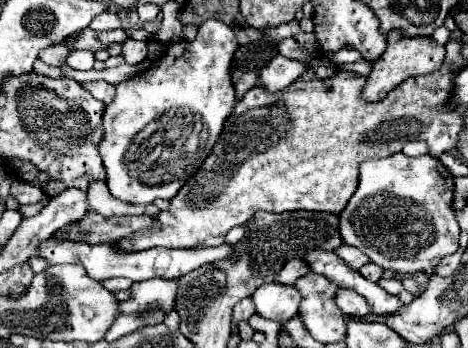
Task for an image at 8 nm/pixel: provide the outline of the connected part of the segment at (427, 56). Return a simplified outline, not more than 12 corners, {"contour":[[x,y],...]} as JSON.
{"contour":[[387,34],[361,96],[383,100],[403,80],[437,70],[445,46]]}

